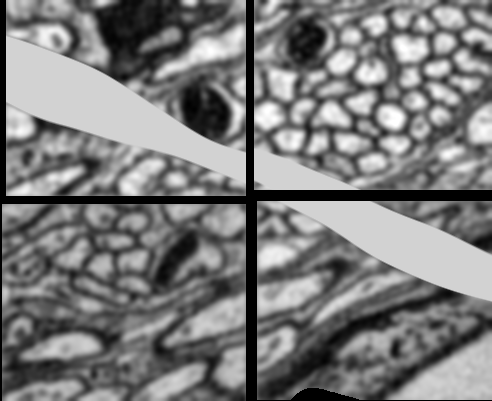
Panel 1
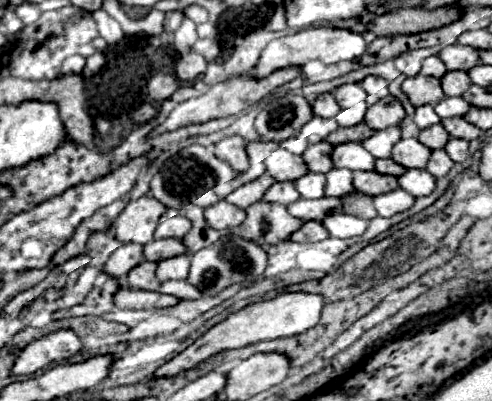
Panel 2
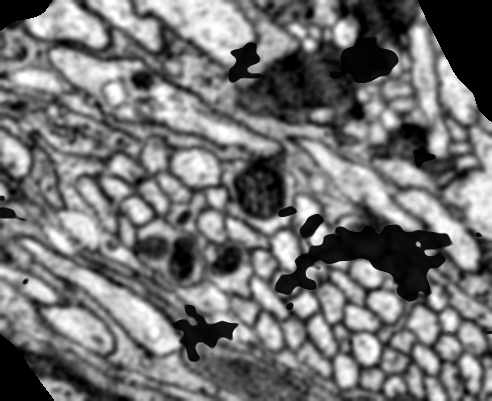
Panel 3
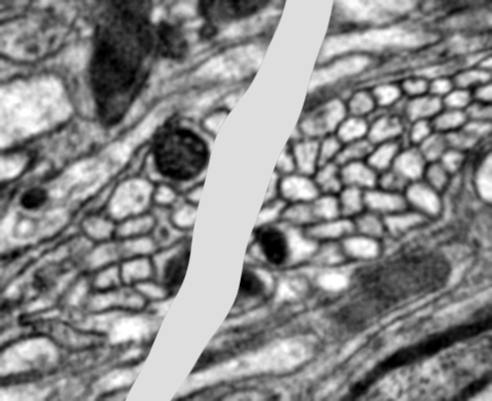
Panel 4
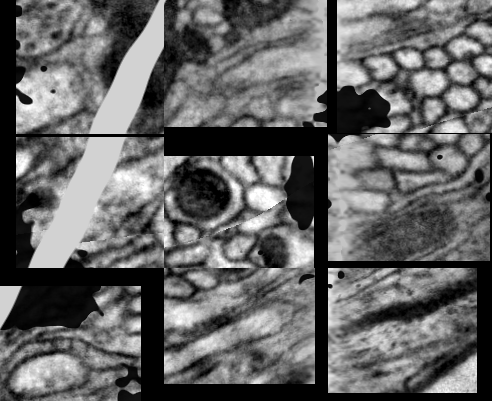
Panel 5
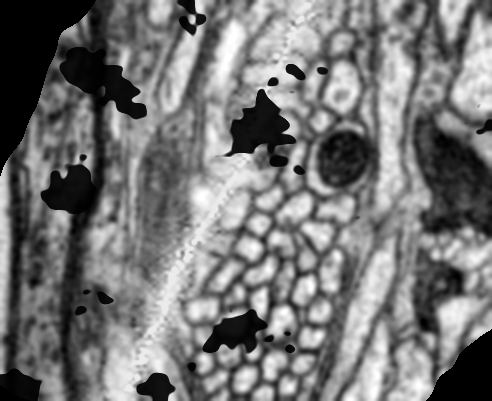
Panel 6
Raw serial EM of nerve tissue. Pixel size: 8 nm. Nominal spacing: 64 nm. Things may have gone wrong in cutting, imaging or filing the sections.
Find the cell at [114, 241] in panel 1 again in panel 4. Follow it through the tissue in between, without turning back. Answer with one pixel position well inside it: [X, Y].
[136, 247]

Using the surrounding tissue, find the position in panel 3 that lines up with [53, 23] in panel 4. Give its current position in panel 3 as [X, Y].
[301, 6]

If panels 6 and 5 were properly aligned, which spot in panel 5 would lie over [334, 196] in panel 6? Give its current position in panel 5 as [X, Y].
[233, 176]

